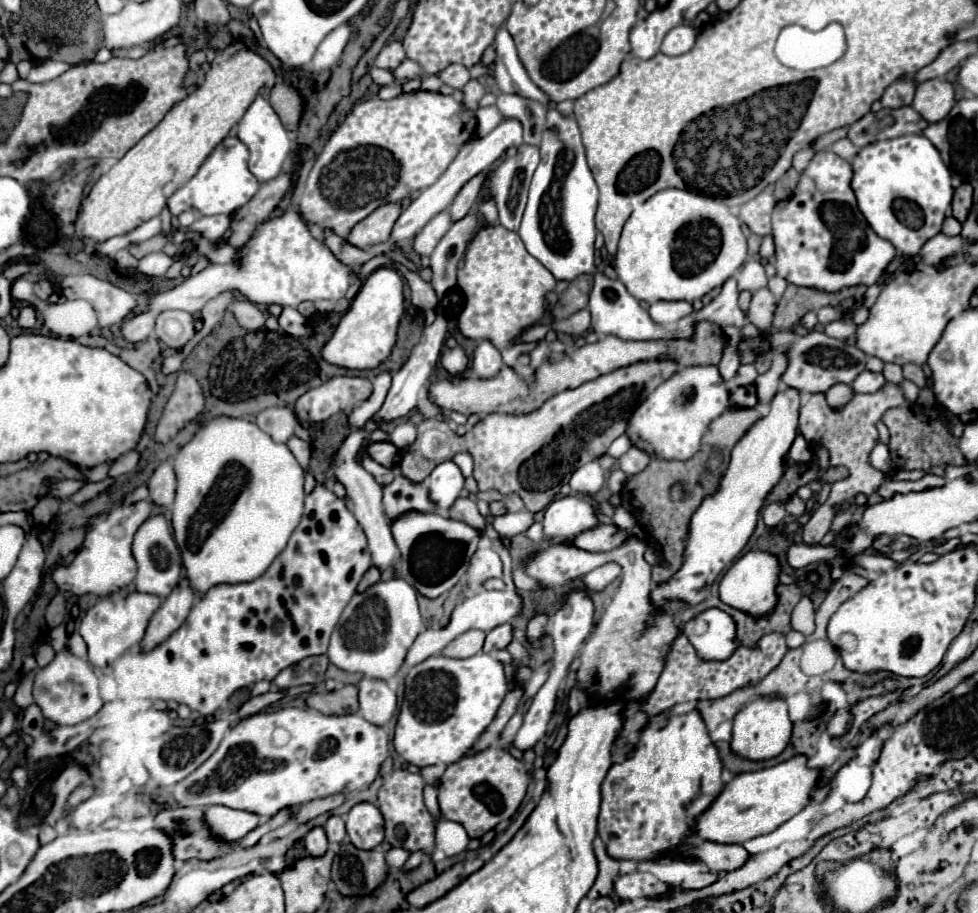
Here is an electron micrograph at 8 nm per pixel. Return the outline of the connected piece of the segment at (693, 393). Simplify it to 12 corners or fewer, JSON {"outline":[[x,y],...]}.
{"outline":[[716,365],[680,367],[634,411],[626,435],[686,461],[728,407]]}

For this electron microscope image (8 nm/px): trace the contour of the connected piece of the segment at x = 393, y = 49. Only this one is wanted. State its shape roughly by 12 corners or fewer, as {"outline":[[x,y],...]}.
{"outline":[[390,43],[378,55],[378,67],[394,71],[404,59],[402,43]]}

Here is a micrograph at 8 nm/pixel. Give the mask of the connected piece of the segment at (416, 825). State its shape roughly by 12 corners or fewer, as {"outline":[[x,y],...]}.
{"outline":[[396,769],[378,791],[392,847],[432,853],[436,821],[420,773]]}

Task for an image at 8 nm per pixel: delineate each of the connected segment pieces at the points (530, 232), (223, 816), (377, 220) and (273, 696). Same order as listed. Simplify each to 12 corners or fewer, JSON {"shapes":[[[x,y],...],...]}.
{"shapes":[[[548,107],[518,235],[556,279],[594,273],[598,187]],[[224,805],[206,809],[206,823],[224,841],[238,841],[260,819]],[[386,203],[346,237],[366,249],[388,239],[402,207]],[[278,689],[248,699],[238,709],[242,719],[282,699]]]}

